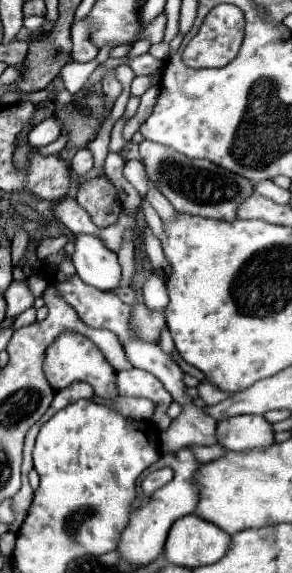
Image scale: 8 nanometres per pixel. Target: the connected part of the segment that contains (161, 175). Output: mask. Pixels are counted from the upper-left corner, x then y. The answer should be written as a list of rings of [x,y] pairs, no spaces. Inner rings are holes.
[[[152,141],[140,143],[140,157],[146,165],[150,181],[162,191],[162,195],[174,205],[174,209],[182,213],[234,221],[240,203],[254,193],[254,185],[246,177],[222,169],[210,161],[186,159],[182,157],[182,153],[174,153],[174,149],[166,149],[164,145]]]

